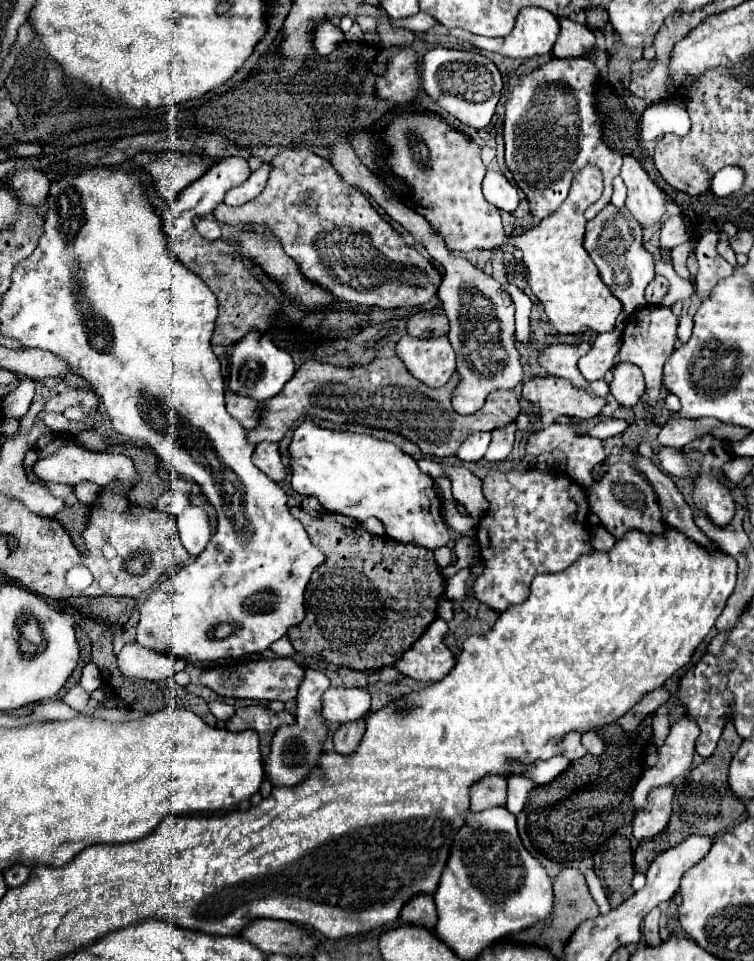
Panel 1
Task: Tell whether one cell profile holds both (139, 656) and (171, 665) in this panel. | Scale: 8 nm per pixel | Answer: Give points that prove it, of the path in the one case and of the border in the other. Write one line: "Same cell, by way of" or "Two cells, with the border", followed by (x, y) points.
Same cell, by way of (155, 665)

